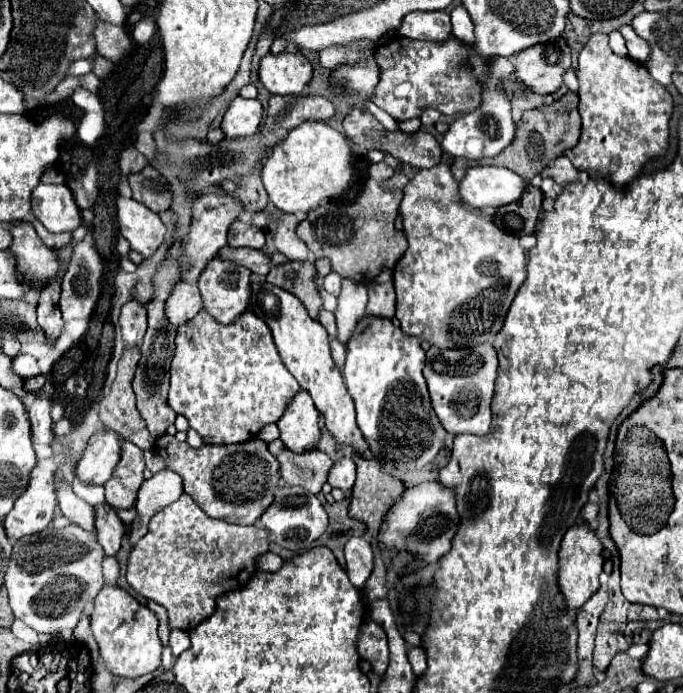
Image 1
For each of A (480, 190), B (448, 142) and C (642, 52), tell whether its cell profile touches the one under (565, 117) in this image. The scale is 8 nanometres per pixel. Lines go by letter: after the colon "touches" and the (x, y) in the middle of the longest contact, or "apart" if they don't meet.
A: touches (495, 166)
B: touches (490, 156)
C: apart

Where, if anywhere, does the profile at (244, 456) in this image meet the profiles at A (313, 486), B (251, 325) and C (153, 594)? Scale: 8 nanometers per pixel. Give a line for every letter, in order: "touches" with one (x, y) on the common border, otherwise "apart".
A: touches (278, 470)
B: touches (230, 443)
C: touches (214, 516)

